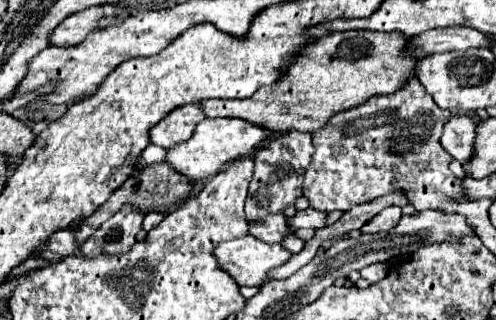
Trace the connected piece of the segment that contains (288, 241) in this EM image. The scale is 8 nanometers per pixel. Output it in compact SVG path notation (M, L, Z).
M290 234L281 242L281 245L291 253L295 254L303 250L305 242L294 234Z

